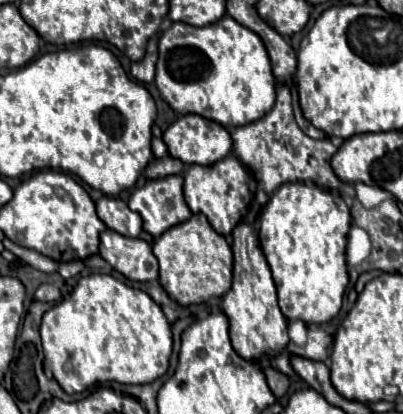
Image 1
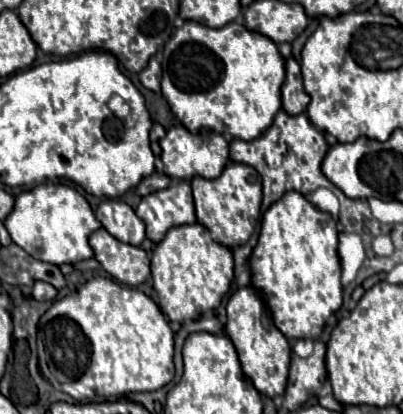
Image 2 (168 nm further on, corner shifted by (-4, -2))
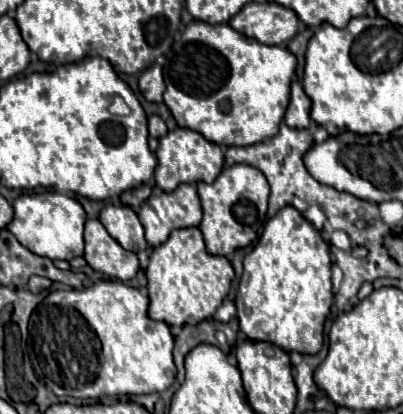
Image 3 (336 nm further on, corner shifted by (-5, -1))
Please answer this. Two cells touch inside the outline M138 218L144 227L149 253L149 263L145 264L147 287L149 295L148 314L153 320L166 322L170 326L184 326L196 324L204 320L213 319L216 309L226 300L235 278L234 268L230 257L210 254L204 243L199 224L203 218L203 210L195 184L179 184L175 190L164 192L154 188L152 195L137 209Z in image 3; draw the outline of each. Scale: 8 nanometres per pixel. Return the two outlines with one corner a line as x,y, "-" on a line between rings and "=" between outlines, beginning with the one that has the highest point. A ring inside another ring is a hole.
179,184
175,190
164,192
154,188
152,195
137,209
138,218
144,227
148,248
160,246
168,238
172,230
179,228
199,227
203,218
203,210
195,184
=
199,227
179,228
172,230
165,242
153,247
149,253
149,263
145,264
147,287
149,295
148,314
153,320
166,322
170,326
184,326
184,324
196,324
204,320
213,319
216,309
226,300
235,278
234,268
230,257
210,254
204,243
204,238

